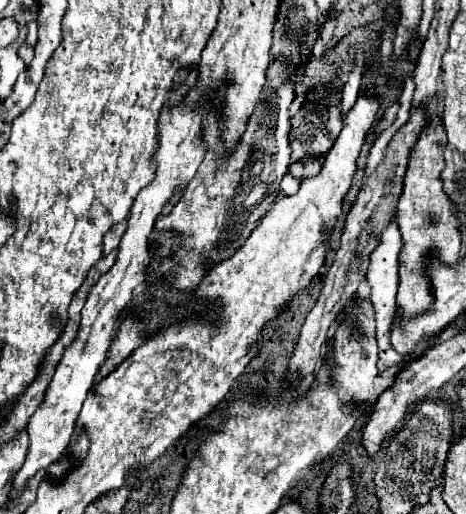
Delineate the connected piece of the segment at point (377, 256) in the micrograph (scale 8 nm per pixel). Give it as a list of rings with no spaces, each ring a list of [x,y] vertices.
[[[393,219],[385,231],[379,235],[375,251],[369,255],[369,267],[365,273],[365,279],[371,287],[371,303],[375,309],[375,321],[377,321],[377,343],[379,343],[379,361],[381,369],[387,369],[391,365],[403,363],[403,355],[399,355],[393,345],[391,345],[391,329],[393,321],[397,315],[397,303],[395,303],[395,293],[397,293],[397,283],[399,283],[399,253],[403,249],[403,239],[401,231],[397,225],[397,219]]]

